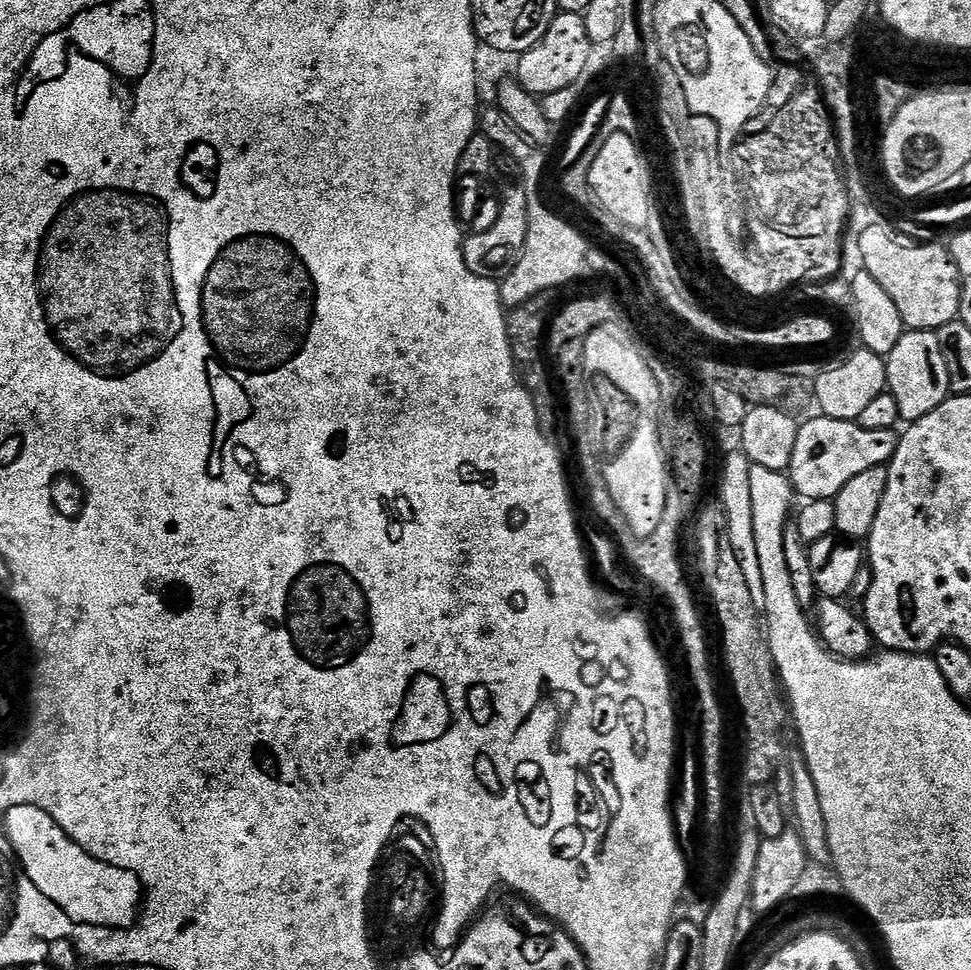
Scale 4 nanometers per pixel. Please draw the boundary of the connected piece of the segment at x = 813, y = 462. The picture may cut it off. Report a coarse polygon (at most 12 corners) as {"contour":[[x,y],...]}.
{"contour":[[803,421],[787,475],[797,497],[835,501],[885,466],[893,429]]}

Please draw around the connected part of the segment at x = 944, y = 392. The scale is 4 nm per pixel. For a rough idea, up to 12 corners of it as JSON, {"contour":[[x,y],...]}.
{"contour":[[905,331],[884,365],[901,421],[950,395],[935,332]]}

